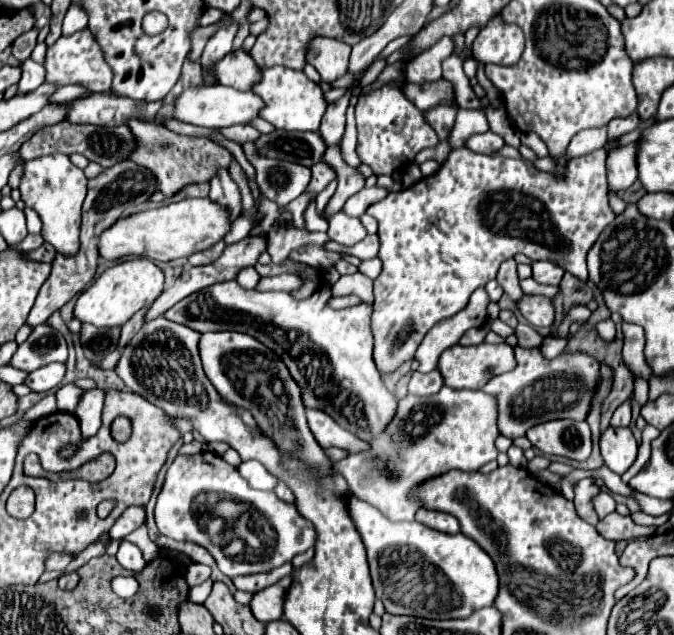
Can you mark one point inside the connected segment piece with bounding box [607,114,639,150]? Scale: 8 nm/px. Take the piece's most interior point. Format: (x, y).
(619, 126)

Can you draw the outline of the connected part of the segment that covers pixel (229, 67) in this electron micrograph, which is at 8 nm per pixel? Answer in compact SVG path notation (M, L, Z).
M245 50L229 52L225 58L213 64L211 72L219 84L237 90L251 90L251 84L259 80L259 68Z

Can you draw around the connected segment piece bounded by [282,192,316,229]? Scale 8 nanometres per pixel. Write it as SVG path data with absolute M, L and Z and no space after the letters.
M305 192L283 208L282 211L288 211L292 215L296 228L305 229L304 212L310 201L315 197L316 194Z

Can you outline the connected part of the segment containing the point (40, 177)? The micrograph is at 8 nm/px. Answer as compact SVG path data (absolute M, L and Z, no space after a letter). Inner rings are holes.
M51 154L43 158L35 158L25 162L21 176L21 200L25 206L33 208L41 222L41 236L49 242L57 252L75 254L79 250L79 224L81 224L81 204L87 194L87 178L81 168L73 166L69 156Z

